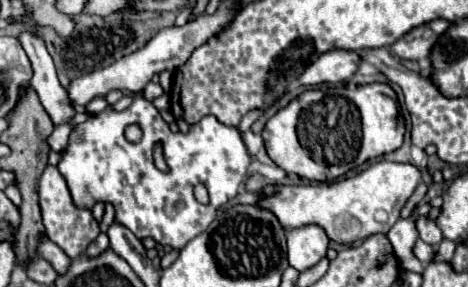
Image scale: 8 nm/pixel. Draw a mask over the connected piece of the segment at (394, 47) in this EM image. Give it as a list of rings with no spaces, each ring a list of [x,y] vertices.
[[[436,19],[430,23],[424,23],[420,27],[414,27],[404,37],[400,37],[396,43],[390,45],[390,51],[396,53],[400,59],[408,61],[420,61],[428,57],[428,51],[432,49],[432,43],[448,29],[450,23],[444,19]]]

